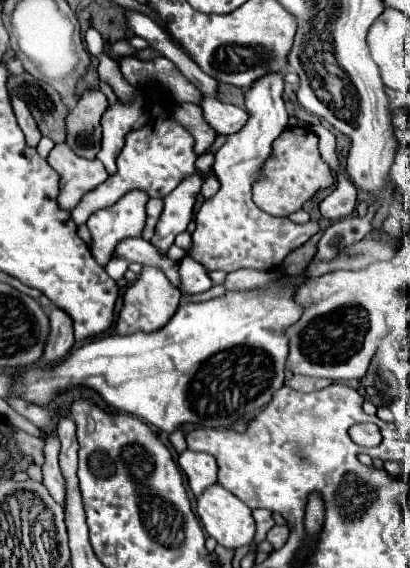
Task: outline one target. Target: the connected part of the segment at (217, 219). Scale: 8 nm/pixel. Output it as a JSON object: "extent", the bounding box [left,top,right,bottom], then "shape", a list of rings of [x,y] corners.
{"extent":[188,72,316,272],"shape":[[[270,72],[258,78],[246,92],[244,104],[248,110],[248,120],[242,130],[226,136],[224,146],[216,152],[214,172],[220,180],[220,190],[212,198],[208,198],[198,214],[196,214],[196,230],[192,232],[192,248],[188,252],[190,258],[200,262],[208,272],[222,270],[234,272],[240,268],[256,268],[256,270],[272,270],[278,268],[284,258],[308,242],[316,232],[316,222],[294,224],[288,218],[276,218],[262,212],[252,202],[252,182],[268,158],[272,150],[272,142],[286,130],[288,114],[284,110],[282,100],[284,90],[284,74]]]}

